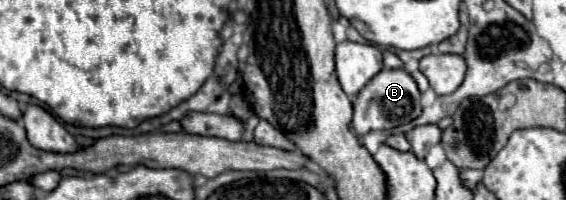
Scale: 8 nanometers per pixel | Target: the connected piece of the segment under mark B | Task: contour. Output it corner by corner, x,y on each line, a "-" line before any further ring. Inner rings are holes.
383,69
383,73
377,73
363,87
363,93
359,93
359,97
353,99
351,129
357,135
365,135
369,131
389,131
397,125
409,123
411,119
421,115
419,99
421,93
415,85
415,79
405,69

